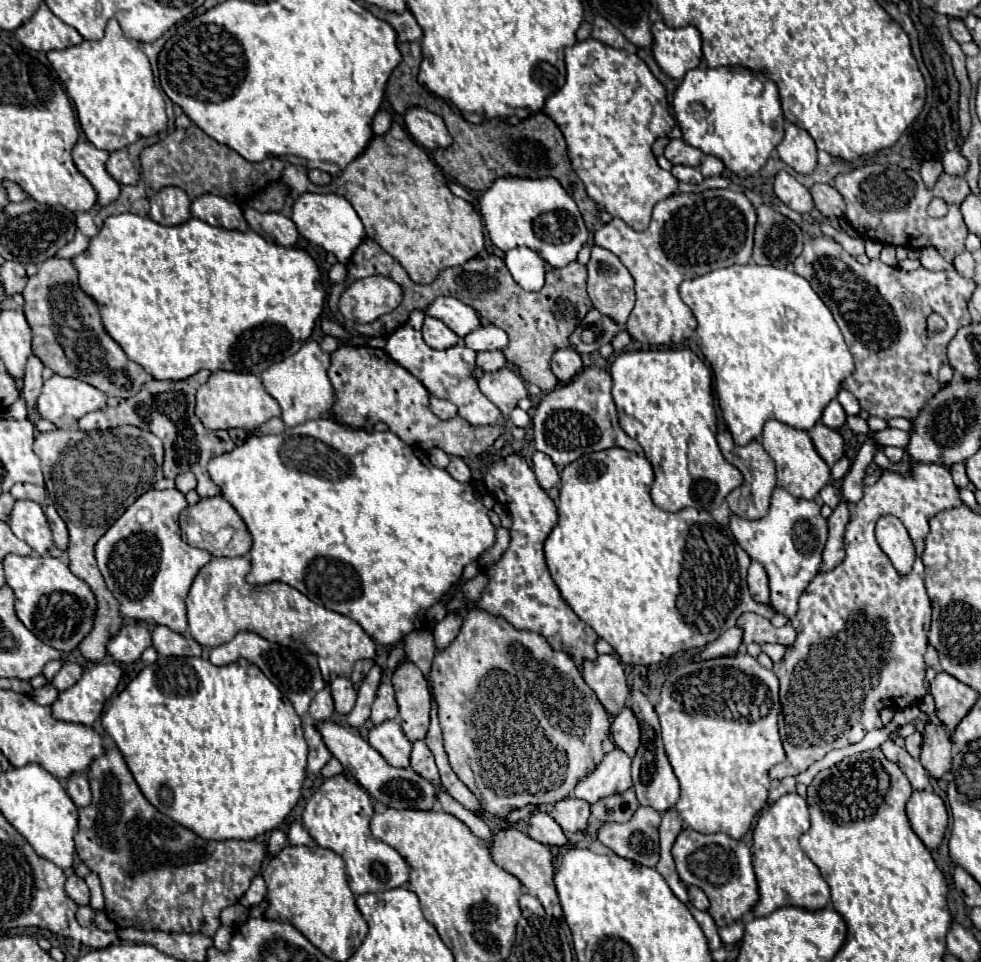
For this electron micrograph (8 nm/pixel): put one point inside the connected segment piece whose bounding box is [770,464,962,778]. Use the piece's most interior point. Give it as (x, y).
(862, 635)

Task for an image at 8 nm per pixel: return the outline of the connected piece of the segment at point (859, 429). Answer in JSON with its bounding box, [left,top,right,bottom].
[848,416,870,434]

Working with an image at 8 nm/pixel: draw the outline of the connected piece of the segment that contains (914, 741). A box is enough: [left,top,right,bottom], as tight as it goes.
[906,732,922,760]

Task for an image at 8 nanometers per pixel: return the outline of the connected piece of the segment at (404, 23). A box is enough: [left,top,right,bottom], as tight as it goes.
[378,10,422,42]

